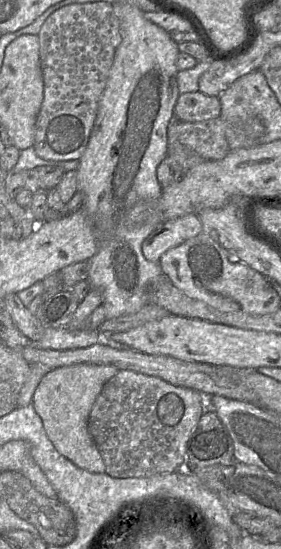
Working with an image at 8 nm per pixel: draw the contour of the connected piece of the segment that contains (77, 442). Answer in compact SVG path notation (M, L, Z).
M94 364L55 368L42 378L32 398L35 411L58 453L90 473L105 473L105 464L88 430L89 413L105 383L118 371L111 365Z

